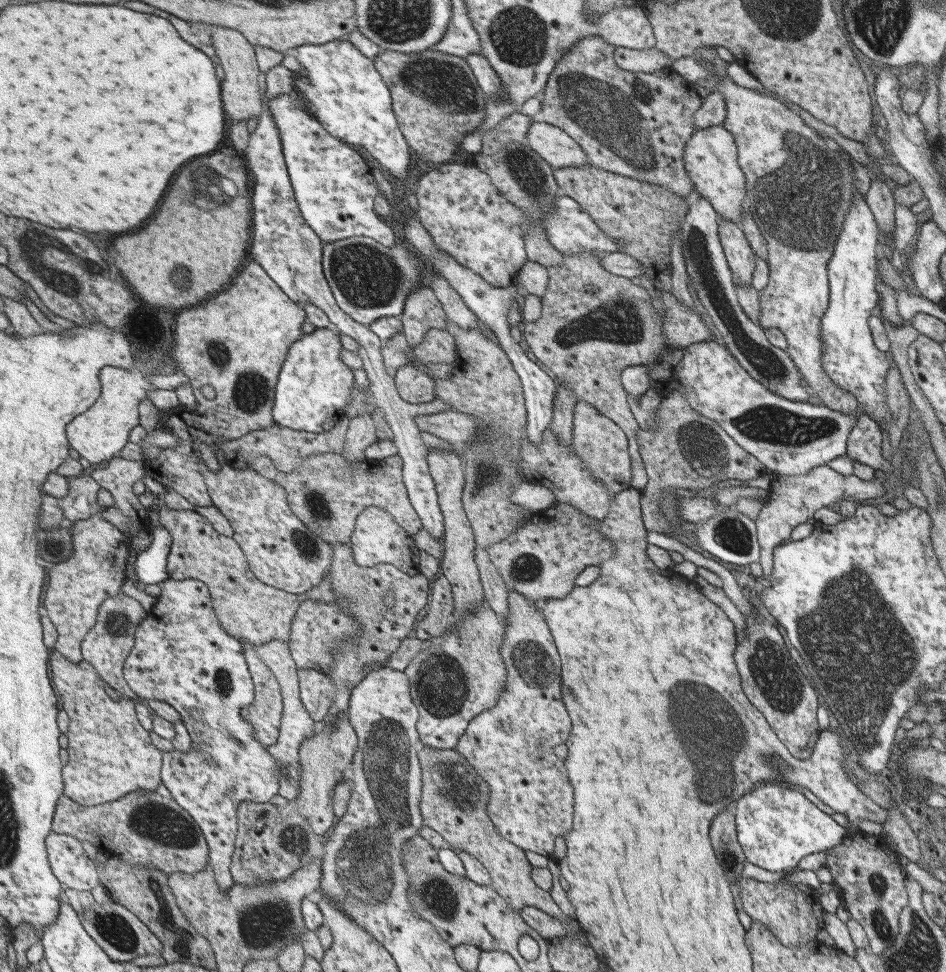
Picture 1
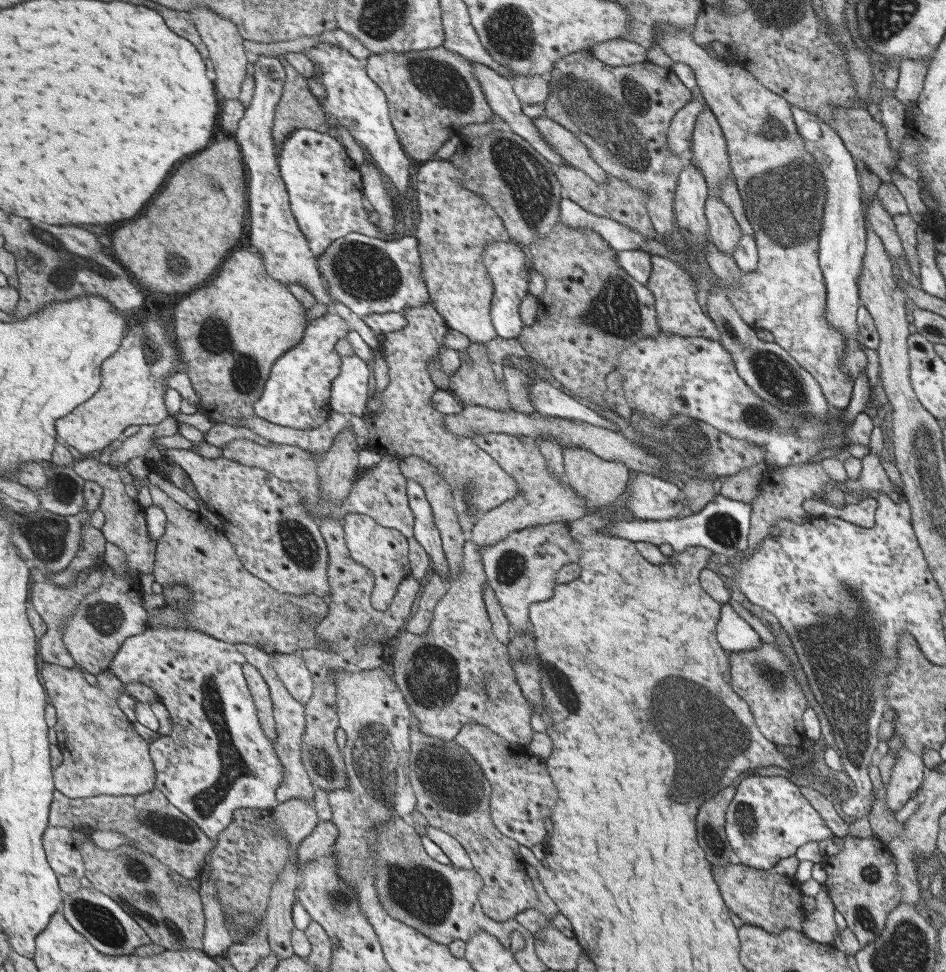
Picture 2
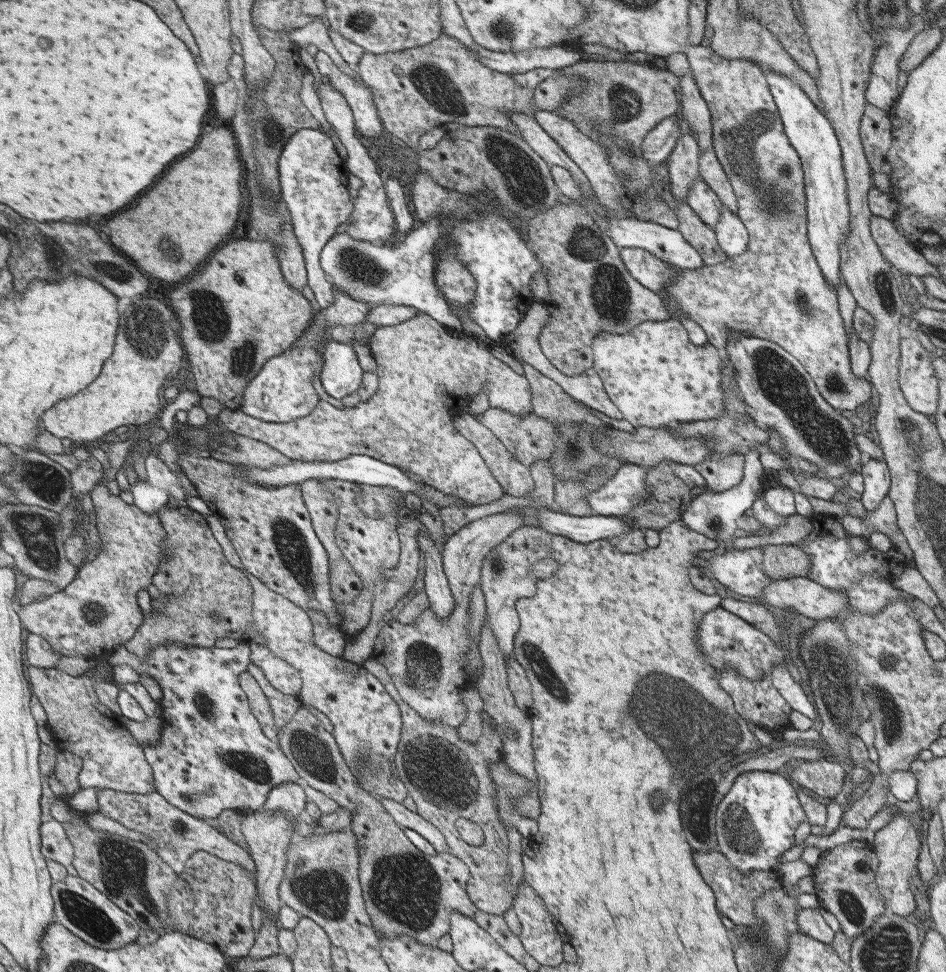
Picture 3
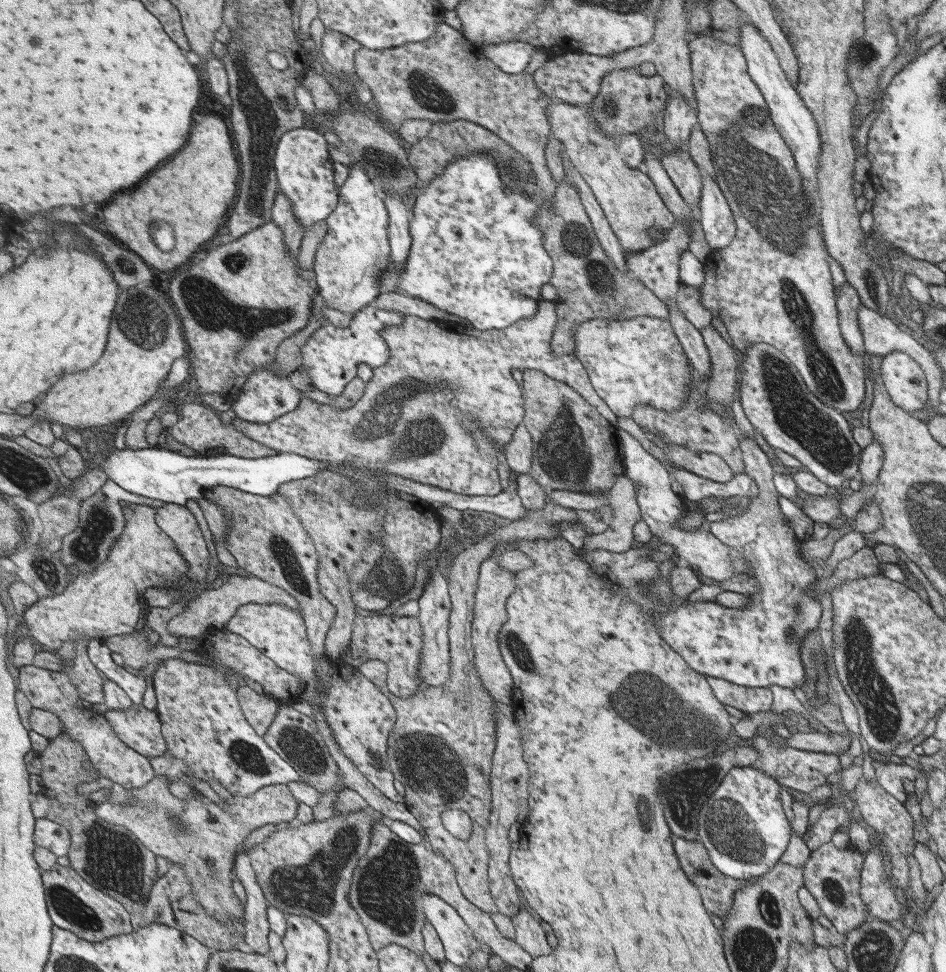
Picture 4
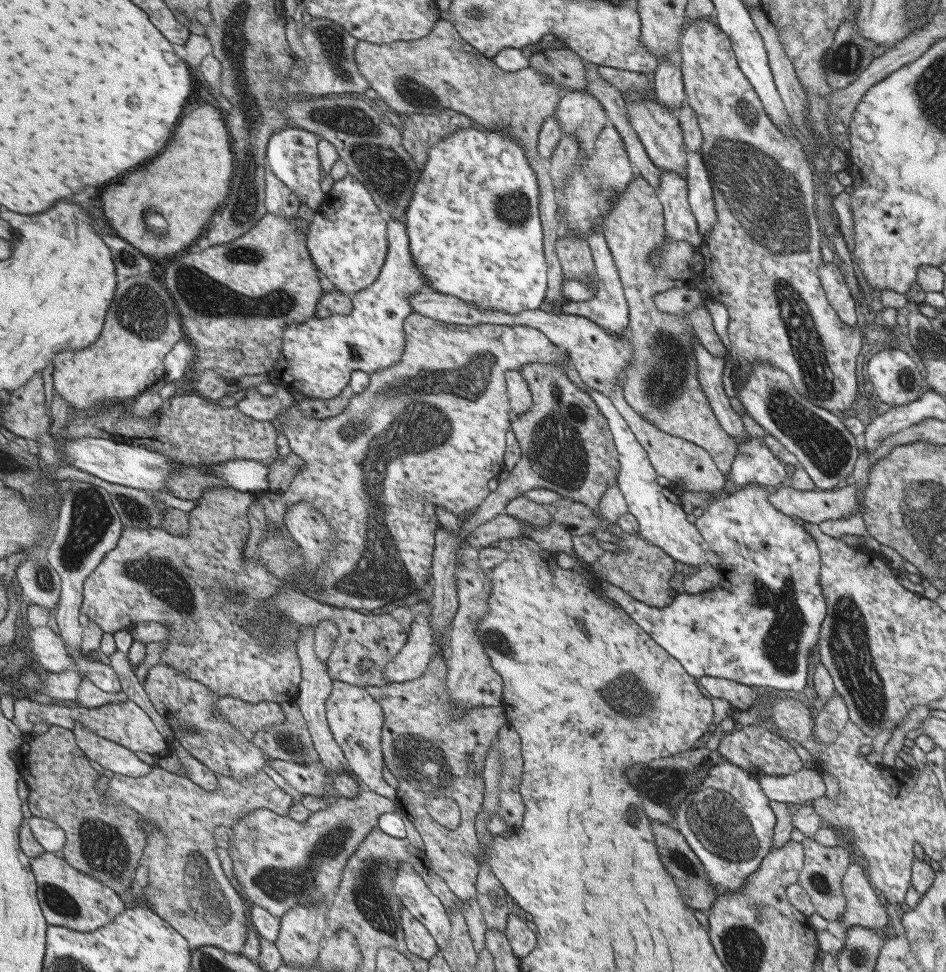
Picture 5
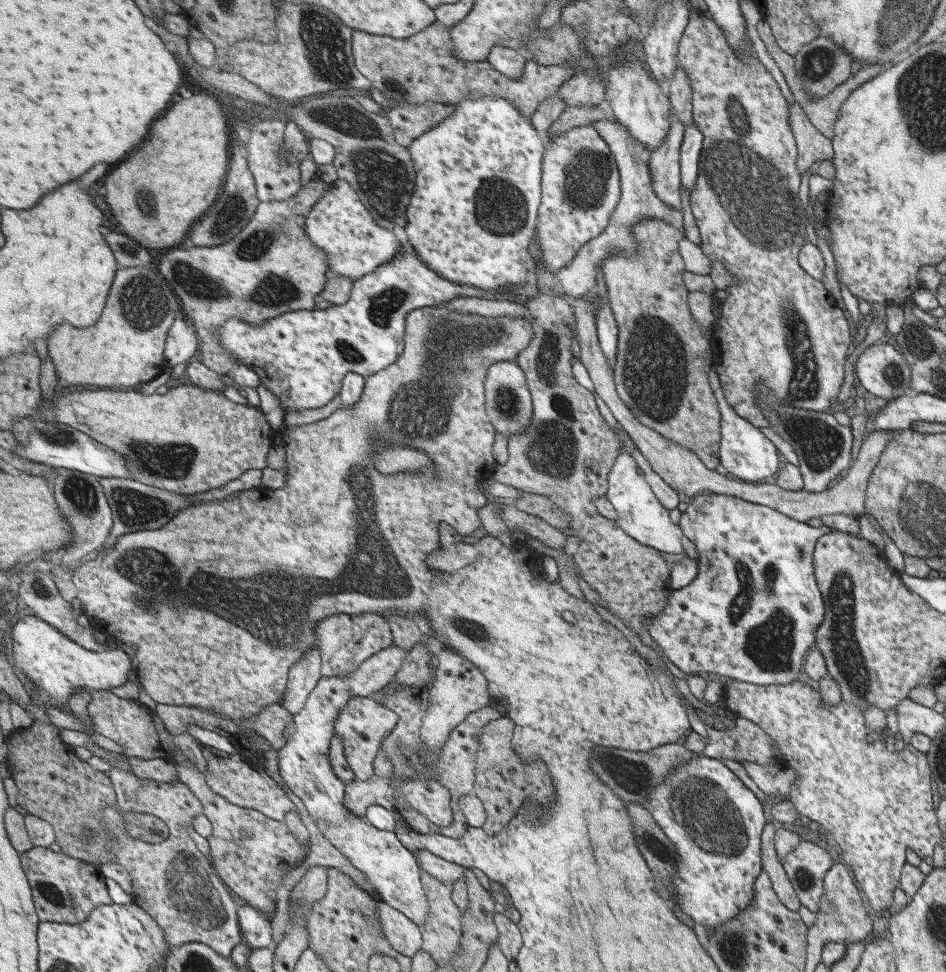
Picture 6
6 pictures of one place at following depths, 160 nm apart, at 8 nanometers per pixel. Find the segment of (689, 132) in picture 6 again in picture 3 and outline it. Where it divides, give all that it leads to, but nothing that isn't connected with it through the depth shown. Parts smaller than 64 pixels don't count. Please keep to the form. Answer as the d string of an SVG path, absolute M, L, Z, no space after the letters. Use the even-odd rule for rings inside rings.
M725 206L721 207L719 221L713 228L719 248L728 256L737 256L745 252L748 232L736 214Z

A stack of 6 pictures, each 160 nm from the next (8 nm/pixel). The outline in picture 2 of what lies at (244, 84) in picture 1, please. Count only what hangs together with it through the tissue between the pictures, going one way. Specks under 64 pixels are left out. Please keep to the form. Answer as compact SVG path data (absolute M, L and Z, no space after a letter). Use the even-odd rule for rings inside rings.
M198 6L189 10L189 13L193 16L191 19L195 22L199 36L202 36L205 44L209 47L210 60L213 61L217 73L217 96L221 98L222 102L238 99L241 96L241 86L245 82L247 64L249 64L249 58L247 58L245 46L243 46L244 38L239 27L206 6Z

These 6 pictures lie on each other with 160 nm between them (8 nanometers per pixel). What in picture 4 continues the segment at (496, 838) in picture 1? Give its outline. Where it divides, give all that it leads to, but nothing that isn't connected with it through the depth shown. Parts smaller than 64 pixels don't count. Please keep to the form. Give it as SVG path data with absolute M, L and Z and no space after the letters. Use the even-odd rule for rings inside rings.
M547 501L543 507L536 511L528 511L524 518L517 520L509 520L509 523L503 527L494 527L489 530L485 539L473 543L462 554L453 558L447 577L447 594L449 596L450 613L448 616L448 645L450 654L450 677L445 684L439 686L425 686L419 688L414 693L415 696L401 698L392 694L388 687L388 673L390 672L388 664L382 660L368 660L362 664L358 670L367 678L370 678L391 700L393 707L398 713L396 726L389 734L389 750L387 750L387 761L389 769L393 775L393 779L399 781L404 787L405 796L403 803L407 804L409 812L418 820L423 827L426 838L424 841L430 846L432 851L438 855L443 855L453 862L453 866L457 866L457 874L461 874L461 878L457 878L461 887L461 895L463 895L471 904L474 904L479 910L486 913L492 913L495 910L494 900L490 895L490 888L487 876L487 863L490 852L485 846L484 833L485 828L489 824L488 817L490 815L491 790L490 790L490 773L491 759L496 743L495 721L492 713L495 712L493 700L487 696L487 691L481 684L476 666L473 660L473 647L469 640L471 633L471 621L473 614L473 593L475 593L475 583L477 583L477 572L479 565L488 557L494 555L494 551L505 546L513 545L516 541L528 541L529 539L538 540L540 538L553 538L560 536L558 524L562 522L575 521L577 518L574 509L559 506L557 503ZM447 808L463 811L471 821L471 834L467 841L461 841L444 829L440 816Z

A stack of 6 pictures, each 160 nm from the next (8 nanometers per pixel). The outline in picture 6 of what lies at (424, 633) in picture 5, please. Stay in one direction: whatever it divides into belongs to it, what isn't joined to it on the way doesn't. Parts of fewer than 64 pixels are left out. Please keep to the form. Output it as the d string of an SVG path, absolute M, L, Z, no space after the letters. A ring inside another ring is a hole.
M391 646L378 652L375 656L366 660L355 672L348 676L324 676L309 694L306 709L294 715L296 722L296 733L287 741L283 752L279 749L279 768L281 776L285 778L288 788L300 798L306 810L325 838L341 852L355 868L362 871L367 879L374 885L381 901L396 907L403 914L406 914L416 924L423 924L428 918L428 900L425 890L421 884L421 870L411 851L407 850L401 840L395 836L395 832L381 830L373 827L367 818L357 816L345 806L347 785L335 774L332 762L330 761L330 746L332 745L333 723L336 722L341 710L348 706L349 702L357 696L372 697L374 694L386 688L396 674L404 667L406 658L413 654L409 649L395 648Z

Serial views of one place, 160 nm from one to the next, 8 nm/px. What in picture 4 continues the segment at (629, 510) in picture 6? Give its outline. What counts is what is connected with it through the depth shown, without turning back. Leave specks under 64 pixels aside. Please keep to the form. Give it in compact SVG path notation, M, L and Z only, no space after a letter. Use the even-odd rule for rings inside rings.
M617 429L617 438L621 439L621 452L624 454L625 476L631 482L637 482L639 487L635 494L636 503L640 510L639 520L642 520L662 544L669 544L675 551L677 558L685 560L689 567L697 570L699 574L713 579L718 583L729 580L734 575L734 570L729 566L729 559L739 559L741 554L717 540L709 531L698 528L697 530L682 530L674 526L674 522L681 518L686 511L687 503L680 495L673 493L669 484L671 476L664 466L653 456L649 455L626 431Z

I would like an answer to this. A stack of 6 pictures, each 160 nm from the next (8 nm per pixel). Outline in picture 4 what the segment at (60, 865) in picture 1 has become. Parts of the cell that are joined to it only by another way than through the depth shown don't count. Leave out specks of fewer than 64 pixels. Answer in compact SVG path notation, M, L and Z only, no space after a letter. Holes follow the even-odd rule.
M49 818L37 819L35 839L37 845L48 848L57 857L67 857L69 854L69 848L71 848L69 830Z

